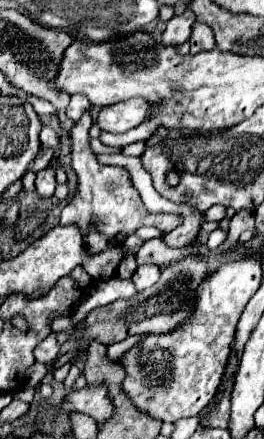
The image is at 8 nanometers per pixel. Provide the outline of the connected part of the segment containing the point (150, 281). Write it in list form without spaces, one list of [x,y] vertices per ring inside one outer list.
[[[142,265],[132,275],[132,281],[134,281],[134,285],[136,285],[138,291],[152,287],[158,279],[160,279],[160,269],[156,265]]]

